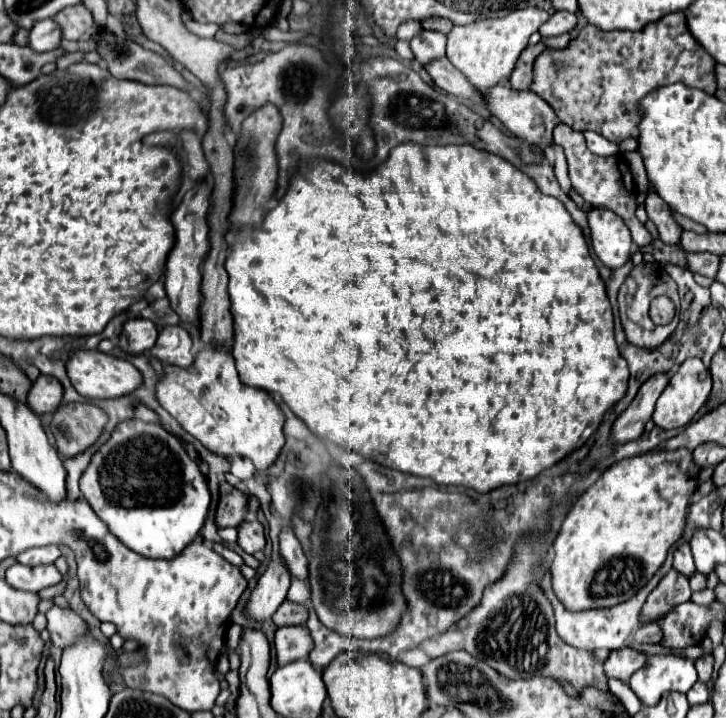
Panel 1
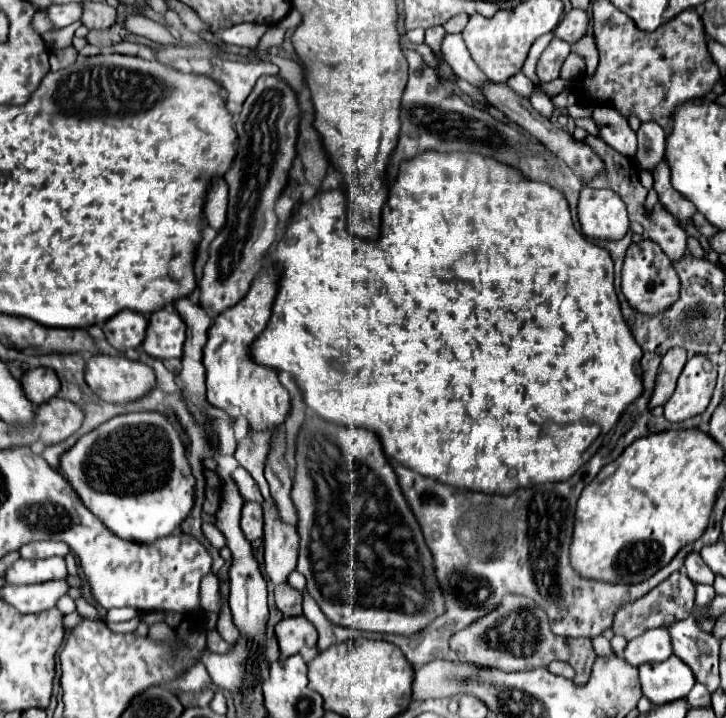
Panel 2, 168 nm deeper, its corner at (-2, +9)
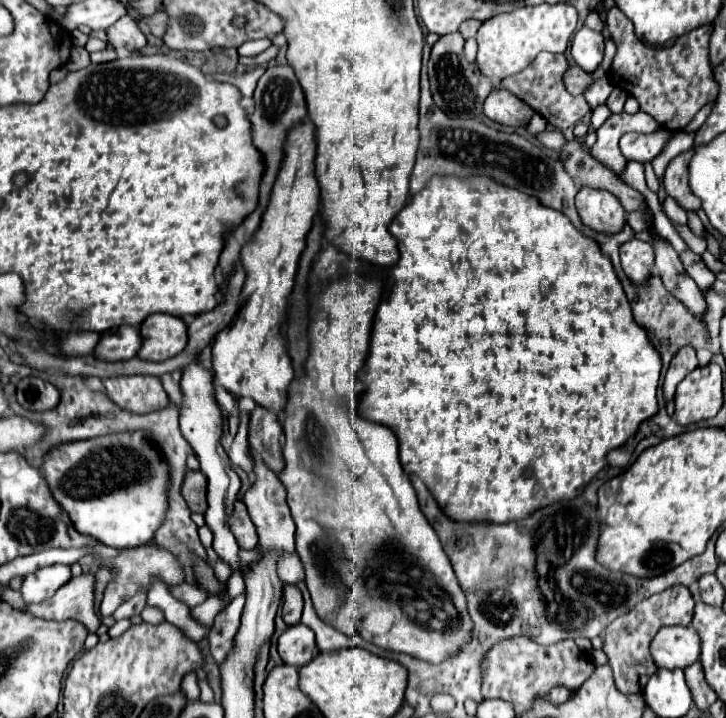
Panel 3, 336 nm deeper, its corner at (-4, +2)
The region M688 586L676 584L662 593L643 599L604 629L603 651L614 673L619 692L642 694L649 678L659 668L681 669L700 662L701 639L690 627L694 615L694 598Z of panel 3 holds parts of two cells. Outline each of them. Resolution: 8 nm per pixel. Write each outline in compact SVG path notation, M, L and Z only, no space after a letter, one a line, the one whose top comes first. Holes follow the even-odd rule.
M676 584L662 593L643 599L604 629L601 636L602 649L613 670L615 686L619 692L625 695L642 694L649 678L658 673L660 667L657 667L650 653L650 646L662 627L690 626L694 615L694 598L687 587Z
M666 626L655 634L650 653L657 667L681 669L700 662L701 639L690 626Z

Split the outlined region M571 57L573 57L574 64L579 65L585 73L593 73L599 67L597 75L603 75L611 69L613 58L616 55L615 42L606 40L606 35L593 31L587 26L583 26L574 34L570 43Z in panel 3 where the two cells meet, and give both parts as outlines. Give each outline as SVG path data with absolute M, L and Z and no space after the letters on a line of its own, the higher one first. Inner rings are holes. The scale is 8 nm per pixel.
M583 26L574 34L570 51L574 64L579 65L585 73L593 73L601 66L604 58L606 35Z
M605 40L604 58L603 62L601 62L601 66L599 67L599 71L597 71L597 75L603 75L603 73L607 73L607 71L611 69L613 58L615 58L615 55L616 55L615 42Z

